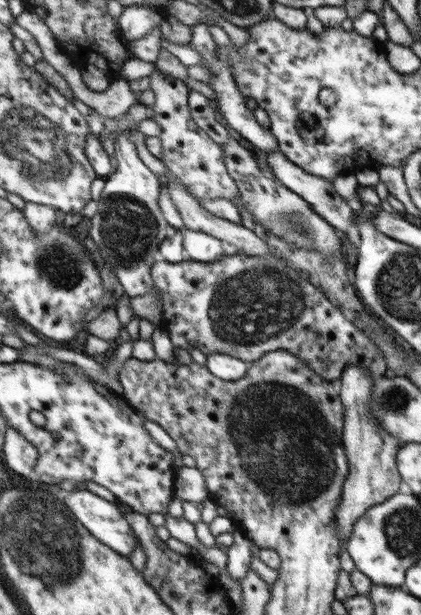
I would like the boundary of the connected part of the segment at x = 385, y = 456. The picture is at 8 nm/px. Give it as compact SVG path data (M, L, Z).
M349 365L343 371L339 380L338 389L340 391L340 399L344 406L344 430L343 430L343 445L345 453L348 456L348 465L350 473L347 475L346 481L342 486L342 493L339 504L335 511L336 532L338 536L342 536L342 540L348 542L352 533L355 521L364 516L365 511L373 505L381 504L393 494L401 491L404 488L404 483L400 472L396 467L396 454L399 451L400 445L395 437L391 437L385 429L381 429L378 425L378 420L368 411L366 402L370 401L371 387L376 380L369 375L369 371L365 367L359 365Z

